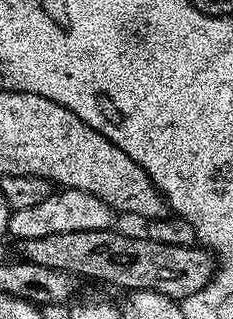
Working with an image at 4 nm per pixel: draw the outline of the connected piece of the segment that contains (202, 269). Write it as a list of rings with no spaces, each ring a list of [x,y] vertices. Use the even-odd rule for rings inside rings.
[[[117,229],[107,231],[83,231],[82,233],[50,233],[46,237],[32,237],[19,240],[19,258],[26,263],[34,265],[46,265],[46,269],[64,271],[67,275],[79,277],[81,280],[93,279],[96,283],[109,283],[112,287],[121,287],[124,293],[148,290],[154,293],[164,294],[166,298],[182,301],[198,289],[205,287],[212,274],[216,272],[217,260],[206,247],[193,245],[162,245],[158,241],[147,237],[139,239],[136,235],[123,235]]]

